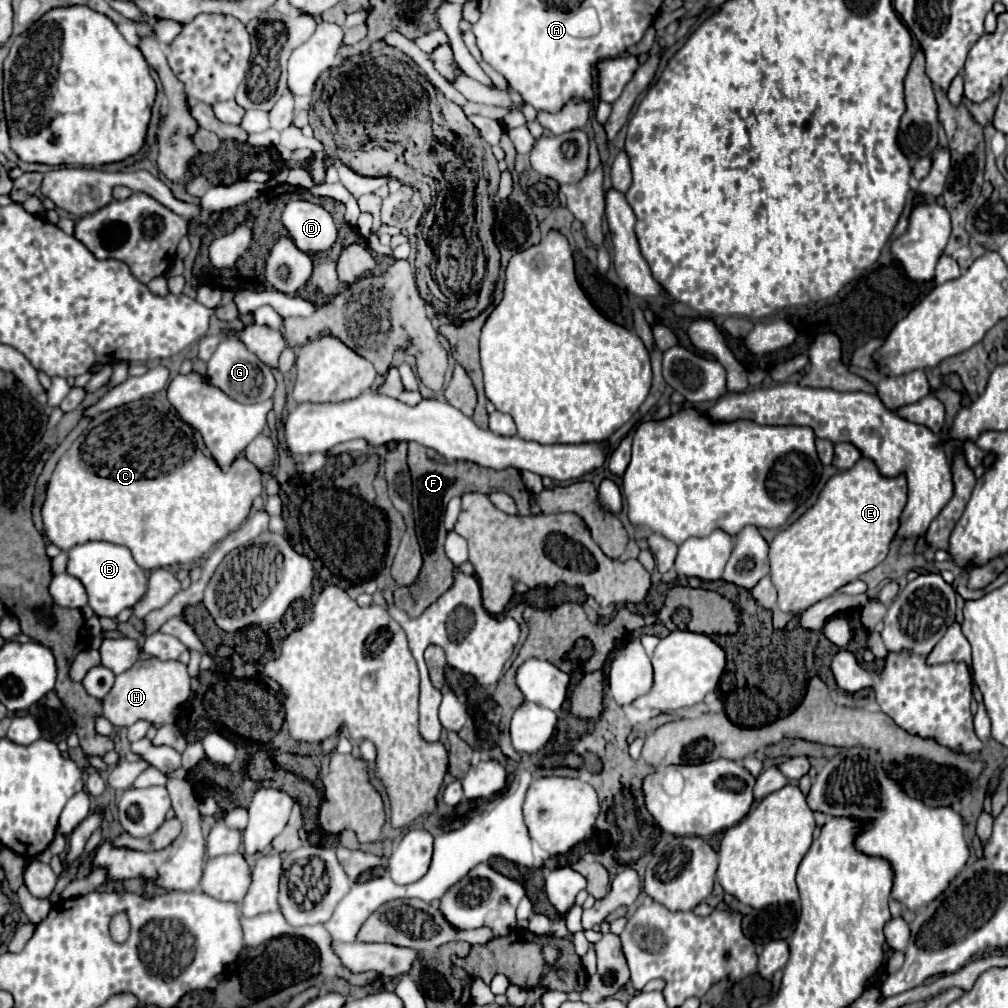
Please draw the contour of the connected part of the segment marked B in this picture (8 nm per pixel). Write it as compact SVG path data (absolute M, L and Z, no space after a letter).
M87 542L73 546L69 550L67 572L81 580L89 596L89 606L97 616L115 618L121 610L133 608L147 592L147 574L141 566L137 566L137 562L125 546L109 542Z

